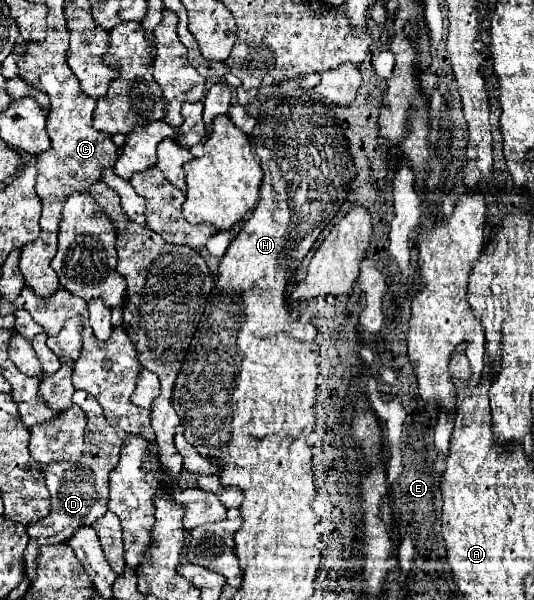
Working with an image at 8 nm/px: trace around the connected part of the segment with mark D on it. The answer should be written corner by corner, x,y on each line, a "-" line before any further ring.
76,391
74,403
88,417
88,425
86,425
86,433
84,433
86,449
84,449
84,455
80,457
80,461
76,461
74,465
58,463
58,465
48,465
44,471
46,473
46,487
48,487
50,497
52,497
52,509
50,509
48,517
32,521
28,525
28,535
32,541
26,547
24,561
26,561
26,577
30,579
30,583
38,577
36,575
36,567
38,567
36,559
38,559
40,547
70,541
72,535
80,527
92,525
98,517
102,517
108,511
106,509
106,505
108,505
108,475
120,461
122,445
132,437
106,421
102,407
98,405
98,401
94,401
94,397
90,397
90,393

